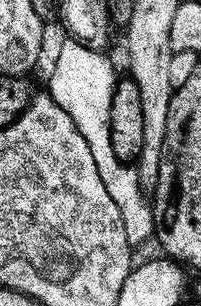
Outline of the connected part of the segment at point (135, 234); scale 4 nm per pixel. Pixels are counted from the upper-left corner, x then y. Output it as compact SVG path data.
M66 38L54 60L48 95L70 115L72 122L76 122L80 134L84 134L84 142L88 142L88 150L92 150L92 158L96 158L96 170L100 170L100 178L104 178L104 187L108 189L112 202L120 206L120 218L124 218L128 242L138 246L154 236L154 213L147 193L138 180L137 167L116 158L116 150L112 150L108 110L112 106L116 75L114 64L106 55L105 51L97 52L79 40Z

